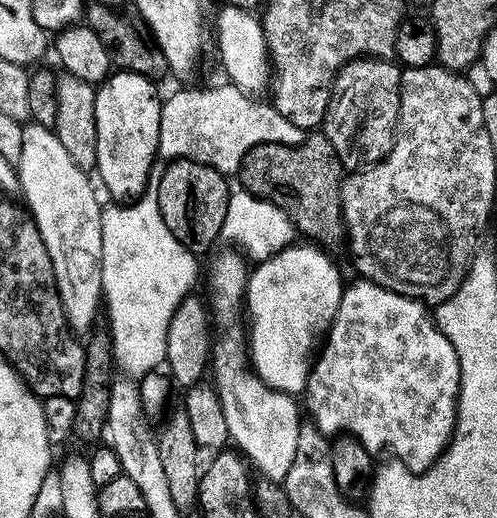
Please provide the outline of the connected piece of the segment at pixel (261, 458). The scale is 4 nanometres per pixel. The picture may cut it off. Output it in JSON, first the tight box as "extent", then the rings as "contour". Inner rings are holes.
{"extent":[224,388,301,483],"contour":[[[259,388],[256,394],[247,390],[240,402],[237,391],[231,390],[225,394],[224,414],[230,441],[234,443],[238,453],[242,454],[244,459],[247,459],[253,466],[255,464],[265,474],[263,476],[273,483],[282,483],[289,468],[292,467],[301,425],[295,401],[292,395],[270,388]]]}

